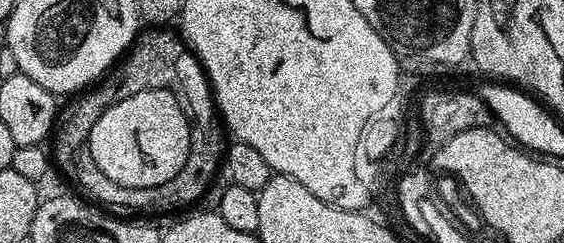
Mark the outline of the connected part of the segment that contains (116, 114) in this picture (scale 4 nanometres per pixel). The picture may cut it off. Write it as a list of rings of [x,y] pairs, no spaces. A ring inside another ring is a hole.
[[[149,90],[141,91],[140,94],[130,95],[129,99],[121,99],[97,123],[89,135],[89,150],[92,152],[93,160],[105,175],[119,183],[122,187],[157,187],[168,179],[173,179],[181,167],[185,167],[185,159],[189,155],[189,135],[191,128],[185,119],[185,111],[177,103],[177,99],[169,91]]]

